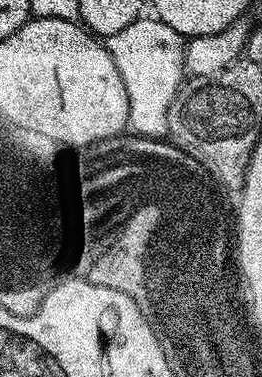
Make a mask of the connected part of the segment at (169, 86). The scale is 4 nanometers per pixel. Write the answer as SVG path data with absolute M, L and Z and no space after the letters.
M141 17L133 21L130 25L126 25L126 29L118 29L118 33L107 36L106 46L110 57L114 59L114 65L118 67L118 73L124 85L126 87L126 93L128 94L128 127L131 130L136 130L140 137L164 137L168 133L168 109L170 107L170 101L176 96L176 90L180 88L182 80L185 78L186 72L184 68L184 51L185 46L182 44L181 35L174 29L170 29L170 25L166 25L158 17Z

